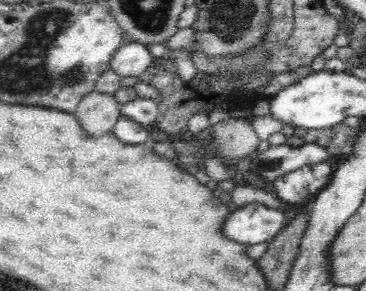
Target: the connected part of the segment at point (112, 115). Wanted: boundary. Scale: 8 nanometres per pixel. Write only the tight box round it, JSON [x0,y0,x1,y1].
[74,90,120,138]

